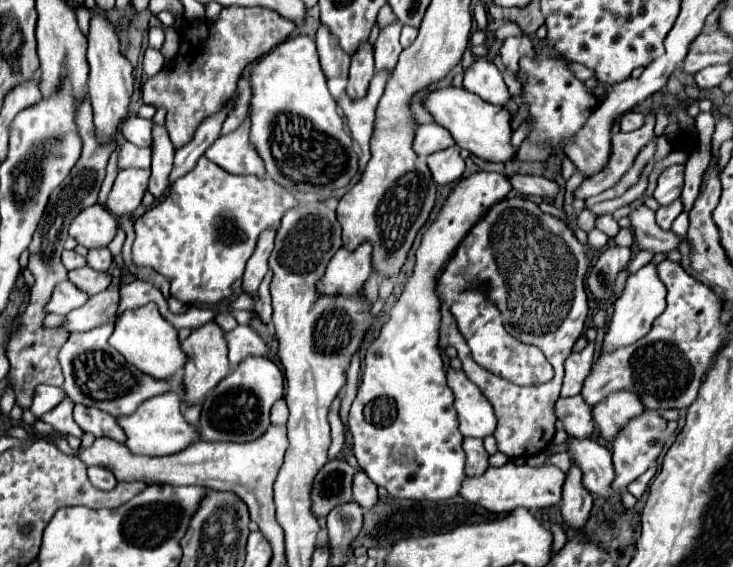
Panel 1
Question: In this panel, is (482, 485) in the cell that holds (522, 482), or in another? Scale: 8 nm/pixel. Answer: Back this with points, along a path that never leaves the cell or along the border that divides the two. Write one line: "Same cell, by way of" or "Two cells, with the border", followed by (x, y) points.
Same cell, by way of (501, 483)

